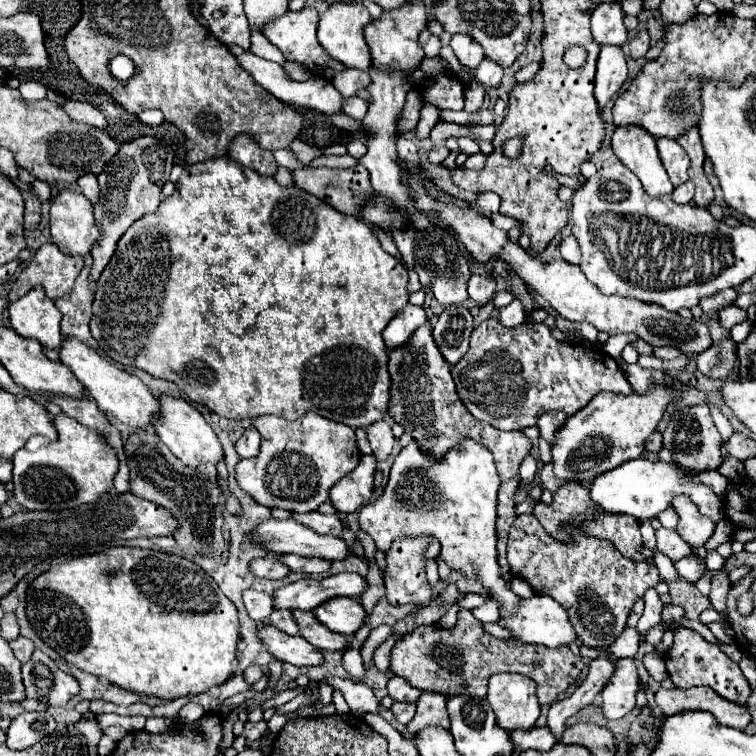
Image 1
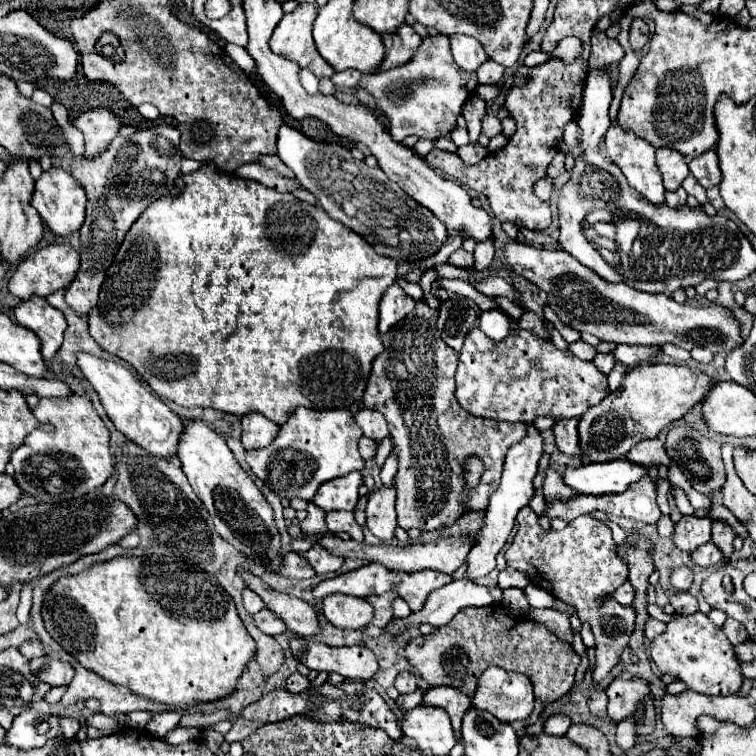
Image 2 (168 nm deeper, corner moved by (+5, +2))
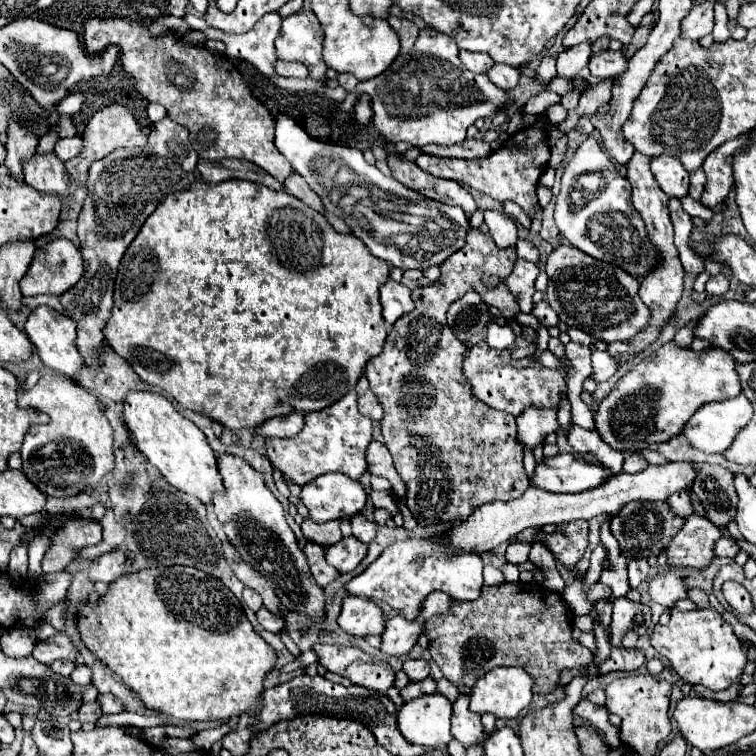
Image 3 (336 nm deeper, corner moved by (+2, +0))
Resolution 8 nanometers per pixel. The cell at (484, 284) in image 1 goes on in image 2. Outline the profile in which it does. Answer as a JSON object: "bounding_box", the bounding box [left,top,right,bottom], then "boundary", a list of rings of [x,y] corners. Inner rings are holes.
{"bounding_box":[472,240,494,276],"boundary":[[[492,240],[476,244],[476,248],[474,248],[472,274],[478,276],[478,274],[482,274],[482,272],[488,272],[490,264],[492,264],[492,258],[494,258],[494,244],[492,244]]]}

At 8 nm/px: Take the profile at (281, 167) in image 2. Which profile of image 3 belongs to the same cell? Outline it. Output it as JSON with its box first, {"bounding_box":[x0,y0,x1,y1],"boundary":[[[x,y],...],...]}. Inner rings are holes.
{"bounding_box":[285,174,325,214],"boundary":[[[291,174],[291,176],[287,178],[287,182],[285,182],[285,192],[297,196],[297,198],[303,200],[305,204],[309,204],[313,210],[319,210],[319,212],[325,214],[325,208],[323,208],[321,198],[307,186],[307,182],[305,182],[299,174]]]}

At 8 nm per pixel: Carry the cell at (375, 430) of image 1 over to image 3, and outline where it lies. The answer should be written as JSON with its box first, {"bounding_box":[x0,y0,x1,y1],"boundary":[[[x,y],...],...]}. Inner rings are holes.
{"bounding_box":[359,390,383,422],"boundary":[[[367,390],[363,396],[359,396],[359,412],[373,422],[379,422],[383,418],[383,408],[379,406],[379,400],[371,390]]]}

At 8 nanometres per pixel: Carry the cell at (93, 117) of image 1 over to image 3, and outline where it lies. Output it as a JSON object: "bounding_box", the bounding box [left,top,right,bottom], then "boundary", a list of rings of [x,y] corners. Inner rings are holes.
{"bounding_box":[65,104,147,186],"boundary":[[[113,104],[113,106],[107,106],[107,108],[99,110],[89,120],[89,124],[85,126],[85,132],[83,132],[83,150],[75,158],[67,160],[65,168],[71,174],[69,178],[71,178],[71,182],[75,182],[75,186],[85,186],[87,184],[87,176],[89,176],[89,166],[95,160],[105,158],[115,148],[143,148],[145,144],[147,144],[147,136],[143,134],[143,130],[137,124],[137,120],[133,118],[133,114],[125,106]]]}

